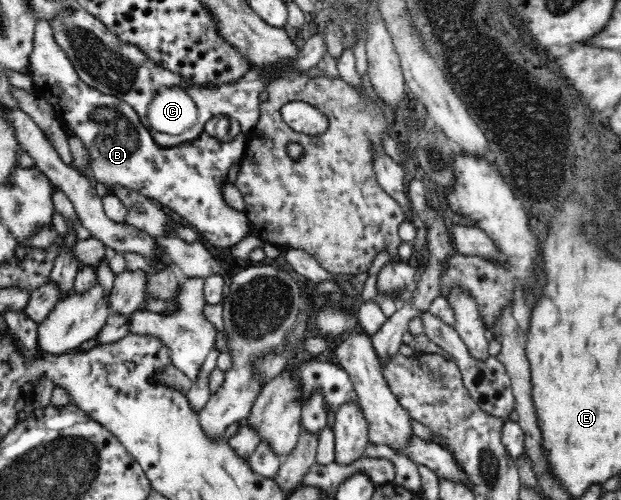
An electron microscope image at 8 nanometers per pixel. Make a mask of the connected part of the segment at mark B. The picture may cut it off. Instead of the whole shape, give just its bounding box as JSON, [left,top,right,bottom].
[28,20,250,248]

